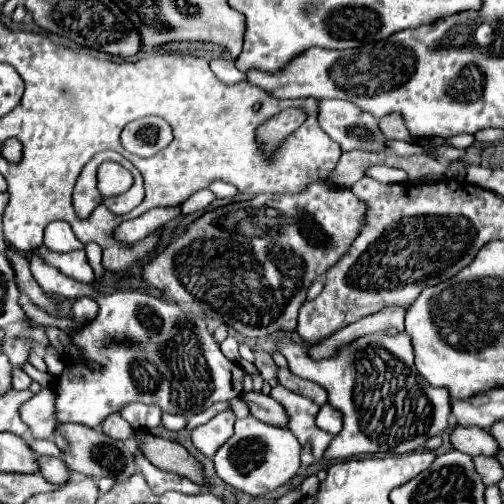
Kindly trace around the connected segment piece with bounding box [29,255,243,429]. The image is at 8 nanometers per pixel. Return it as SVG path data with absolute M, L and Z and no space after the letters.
M35 255L29 261L31 273L45 293L63 299L86 296L99 305L97 317L71 333L71 343L81 349L81 359L99 363L99 369L91 369L71 357L65 361L67 375L55 377L53 385L57 391L55 417L59 423L81 423L95 429L107 415L117 413L129 401L155 403L161 411L173 415L195 415L213 403L239 397L243 391L243 369L237 365L233 387L235 363L221 353L203 315L193 315L175 301L167 302L140 290L101 294L89 284L47 267Z

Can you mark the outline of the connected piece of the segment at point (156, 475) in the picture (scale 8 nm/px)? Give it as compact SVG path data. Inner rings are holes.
M137 448L135 452L136 462L141 467L141 473L143 477L147 479L149 487L153 493L161 495L165 491L179 491L179 493L189 493L189 495L197 495L203 491L201 485L193 483L191 479L187 477L181 477L177 473L171 473L171 471L163 471L163 469L157 469L155 465L151 465L144 455Z

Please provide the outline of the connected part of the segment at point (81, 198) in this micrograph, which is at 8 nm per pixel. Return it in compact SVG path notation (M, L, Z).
M103 151L103 153L97 153L81 171L77 183L75 183L75 189L73 189L73 207L75 207L75 213L79 215L79 219L89 219L93 209L103 203L103 197L99 195L97 191L97 167L103 163L103 161L115 161L119 165L123 165L131 175L133 175L133 187L131 189L143 189L143 179L141 179L141 173L121 155L117 155L115 151Z

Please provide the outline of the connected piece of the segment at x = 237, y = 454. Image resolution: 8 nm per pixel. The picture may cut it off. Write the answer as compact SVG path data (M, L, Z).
M237 419L233 437L215 453L213 463L217 475L231 487L247 495L265 495L295 475L299 469L299 455L301 445L287 427L267 425L257 419Z

